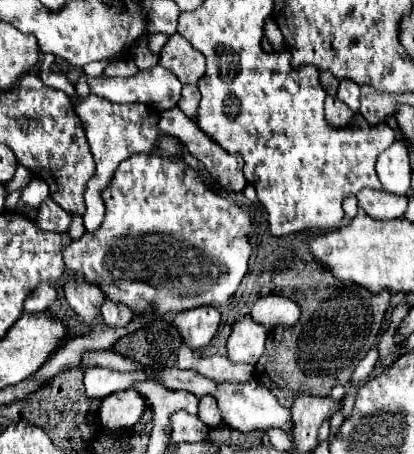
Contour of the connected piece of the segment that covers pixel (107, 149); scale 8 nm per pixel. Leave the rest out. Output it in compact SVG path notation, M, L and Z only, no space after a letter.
M50 70L41 75L41 80L46 86L62 90L72 98L76 104L76 114L80 122L84 124L84 132L88 132L88 144L96 162L96 172L92 180L88 182L88 190L86 190L84 228L86 232L94 232L104 220L104 202L100 198L100 192L106 188L106 184L110 184L118 164L132 154L140 154L140 152L152 154L158 148L158 140L160 136L164 136L164 132L158 128L158 112L154 112L152 108L146 108L146 104L112 104L92 94L88 98L77 98L75 87L63 72Z

